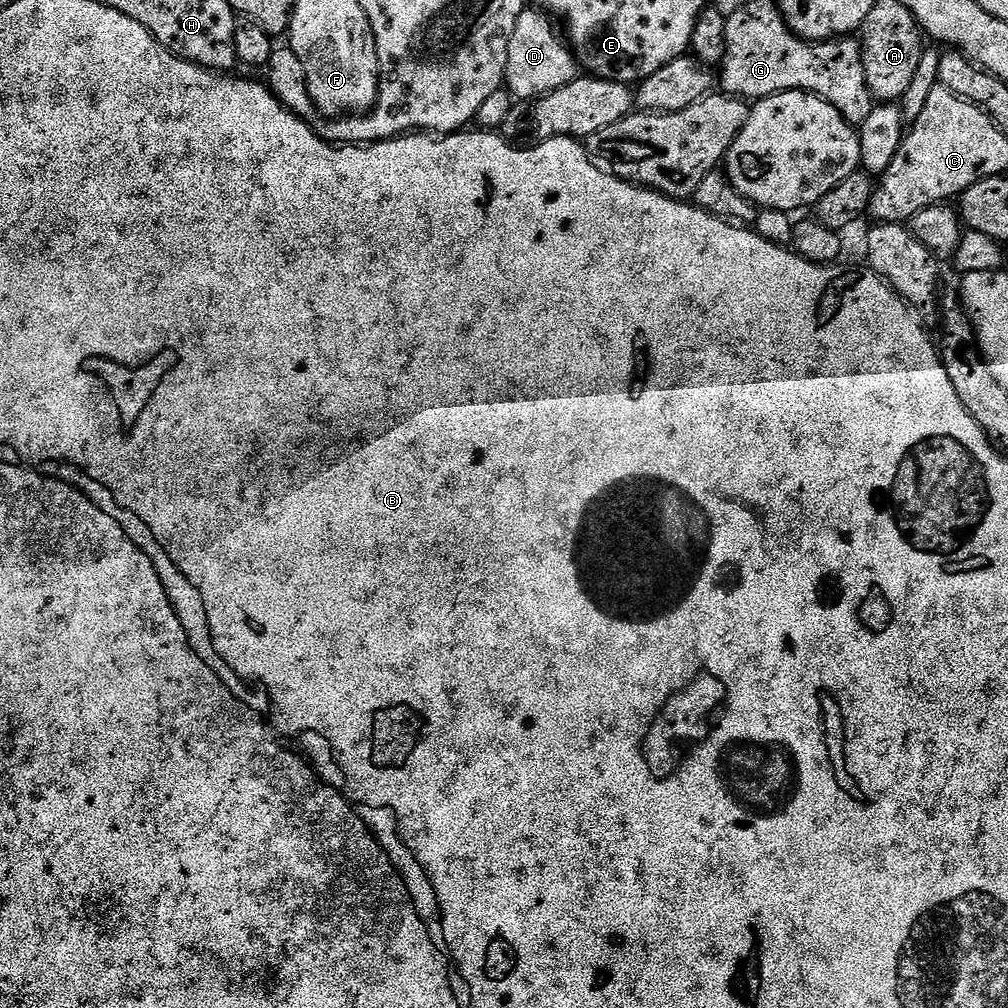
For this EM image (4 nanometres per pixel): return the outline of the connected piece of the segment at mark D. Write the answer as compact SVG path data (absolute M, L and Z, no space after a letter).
M525 10L510 34L504 83L520 102L532 102L578 78L578 65L565 37L556 33L553 17L543 10Z

